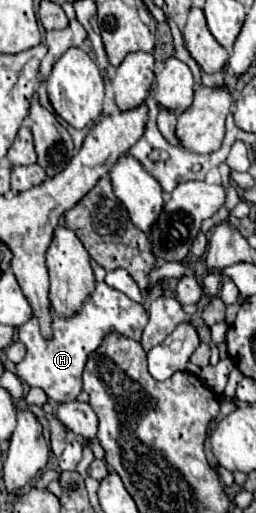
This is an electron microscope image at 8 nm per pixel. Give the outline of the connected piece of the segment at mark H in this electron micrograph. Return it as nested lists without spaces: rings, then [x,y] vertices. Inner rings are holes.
[[[98,283],[94,293],[82,303],[82,307],[72,317],[60,317],[50,309],[52,319],[52,337],[46,339],[40,333],[40,323],[36,317],[30,317],[24,325],[18,327],[16,339],[24,343],[26,357],[16,365],[16,375],[30,387],[42,387],[46,395],[56,403],[74,401],[82,391],[82,371],[88,357],[104,343],[110,333],[140,341],[142,329],[146,327],[148,315],[144,307],[124,293]]]

